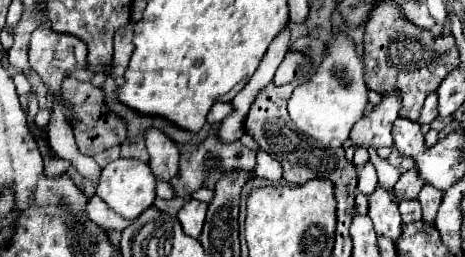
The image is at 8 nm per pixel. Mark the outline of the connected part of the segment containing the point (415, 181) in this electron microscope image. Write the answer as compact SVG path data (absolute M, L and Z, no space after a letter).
M412 168L412 170L408 170L400 176L400 180L394 186L394 192L400 194L400 198L414 200L414 198L418 198L418 192L422 190L422 186L424 184L420 182L420 176L416 174L416 168Z

